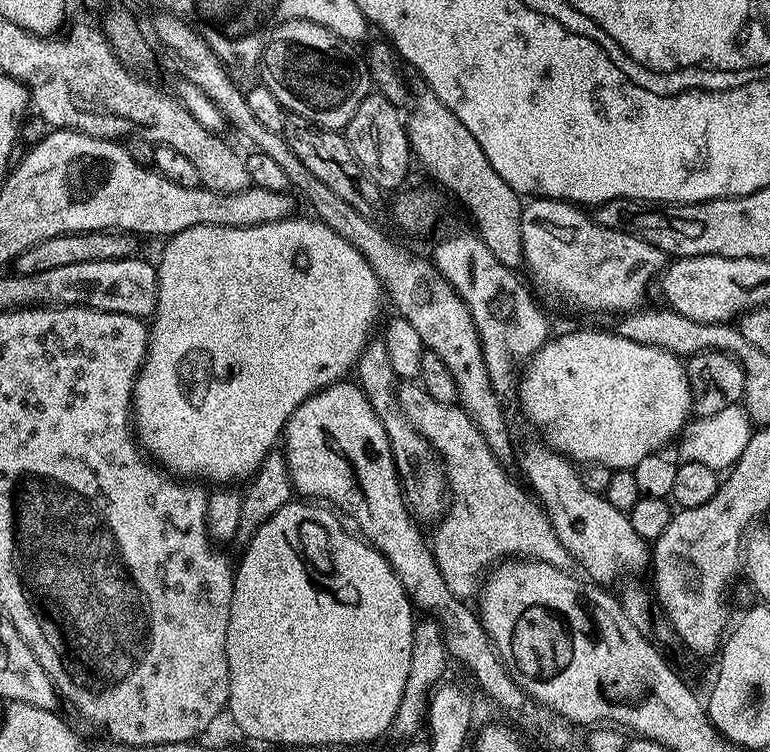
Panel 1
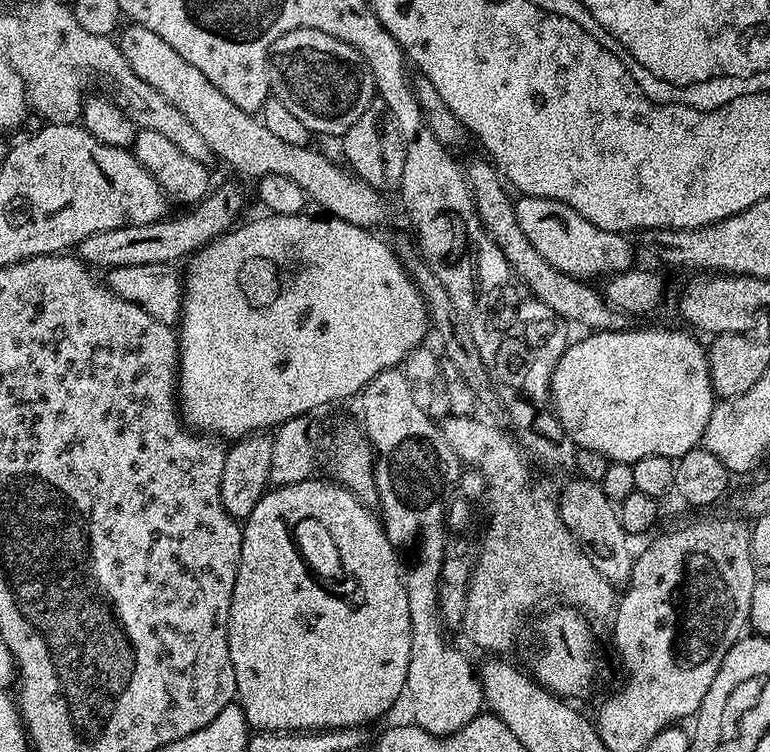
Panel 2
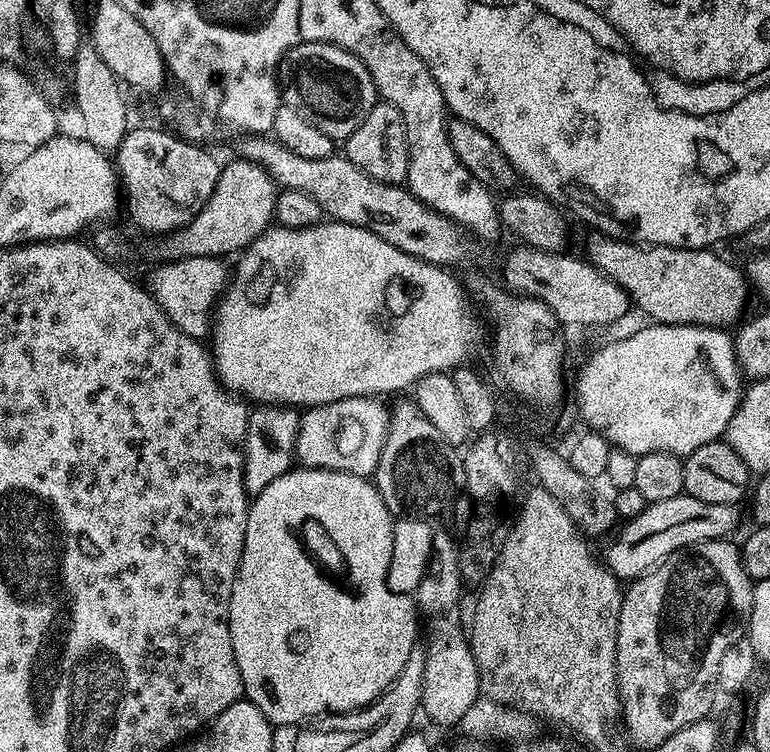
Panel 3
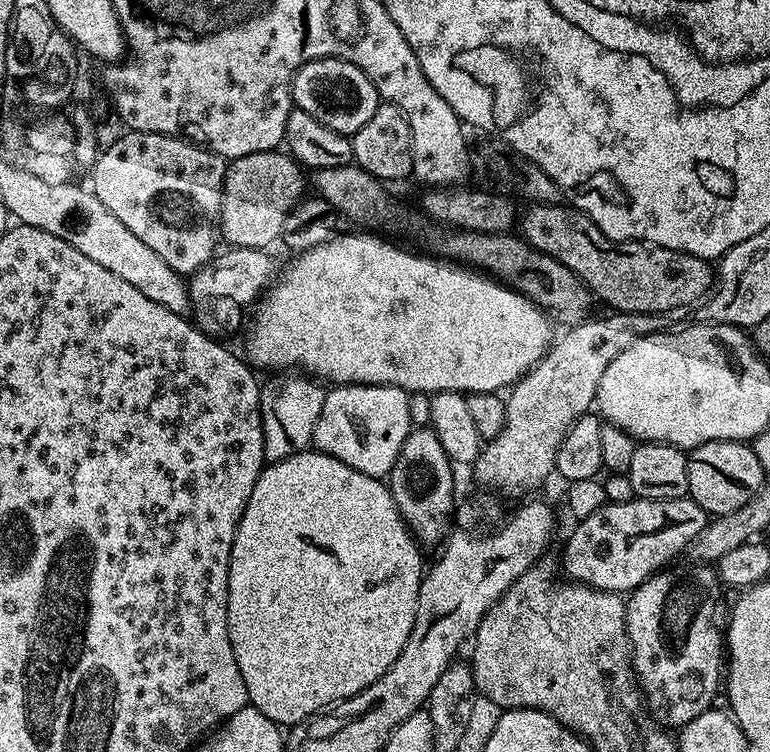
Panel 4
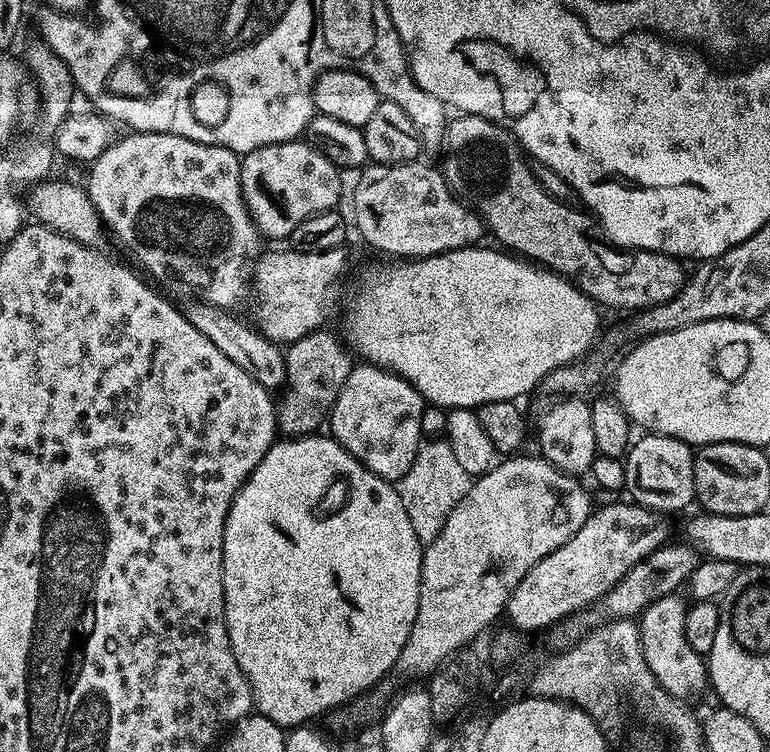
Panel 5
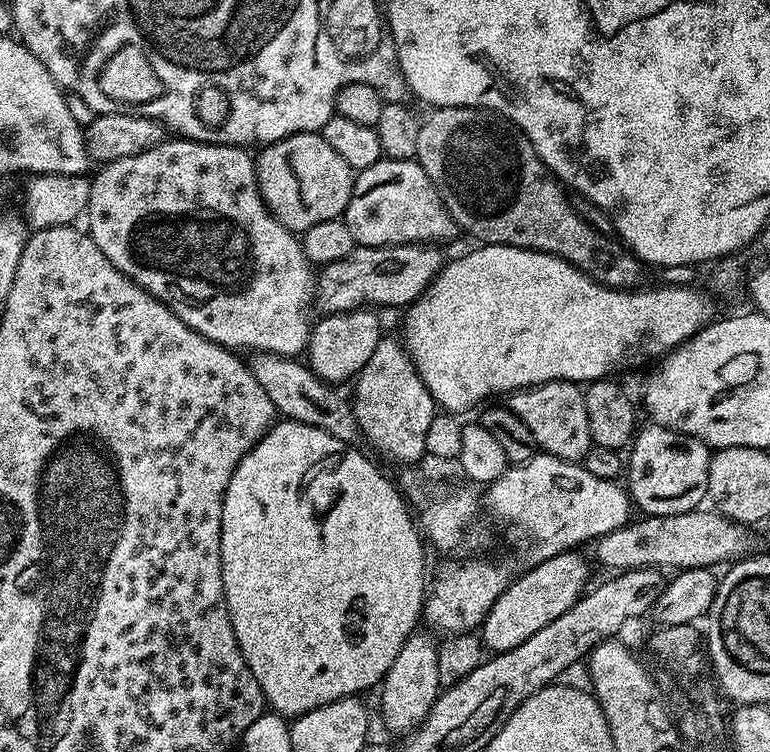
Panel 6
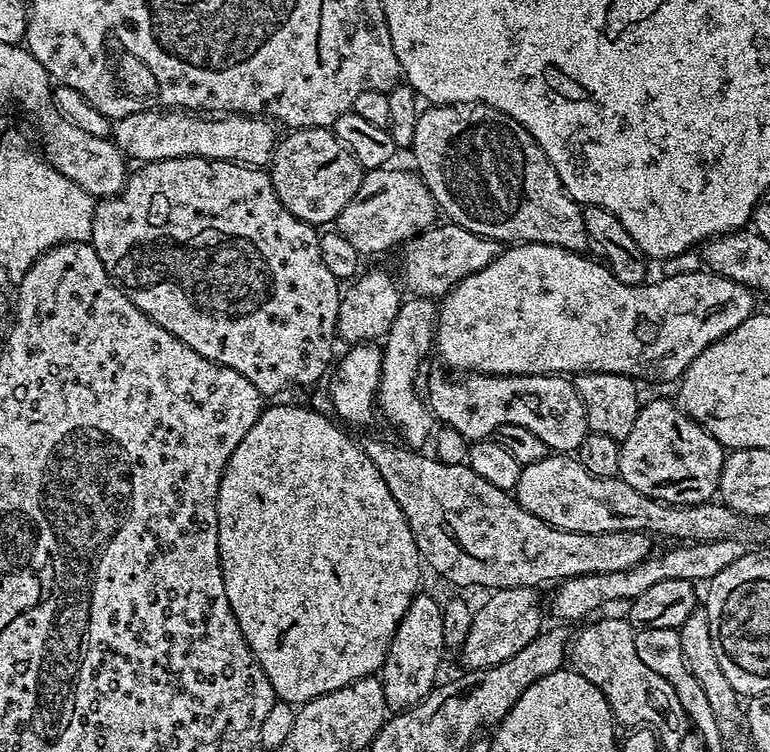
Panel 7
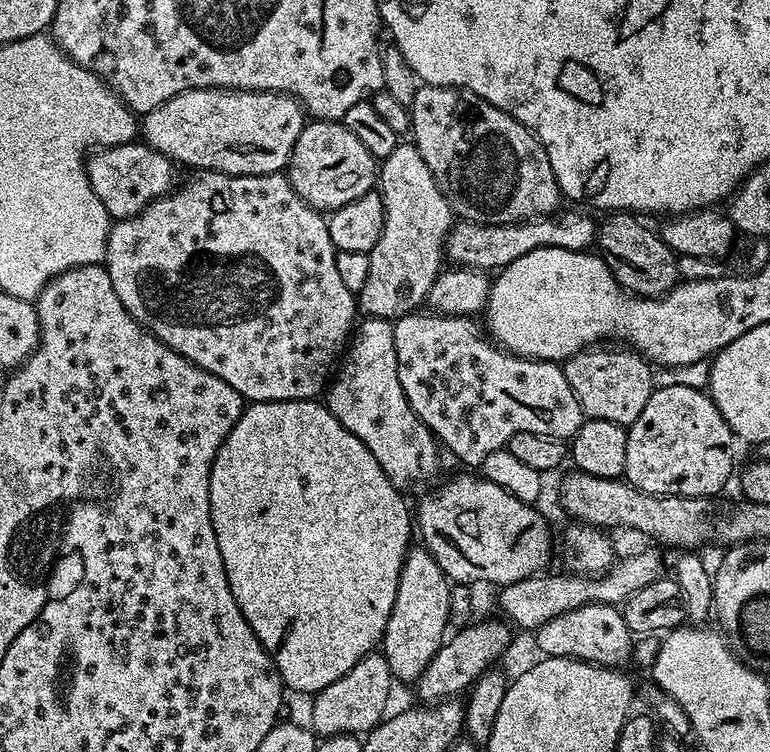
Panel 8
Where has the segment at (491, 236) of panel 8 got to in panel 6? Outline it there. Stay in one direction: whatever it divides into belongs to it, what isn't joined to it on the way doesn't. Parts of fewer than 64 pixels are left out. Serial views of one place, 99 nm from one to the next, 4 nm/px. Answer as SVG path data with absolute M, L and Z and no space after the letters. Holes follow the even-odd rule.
M387 244L355 247L344 260L330 262L319 269L316 277L315 307L321 313L352 312L356 308L385 304L400 308L412 304L432 284L446 263L439 247L430 244Z

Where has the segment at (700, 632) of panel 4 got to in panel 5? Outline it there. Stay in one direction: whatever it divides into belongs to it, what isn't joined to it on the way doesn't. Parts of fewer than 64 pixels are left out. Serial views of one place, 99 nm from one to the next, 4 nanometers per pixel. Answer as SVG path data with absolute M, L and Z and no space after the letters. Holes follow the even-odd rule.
M673 594L666 598L658 598L645 612L638 617L640 641L646 662L658 678L658 682L670 694L679 700L691 701L691 696L700 696L709 687L708 666L703 655L695 652L687 641L686 626L689 605L684 604L683 595Z

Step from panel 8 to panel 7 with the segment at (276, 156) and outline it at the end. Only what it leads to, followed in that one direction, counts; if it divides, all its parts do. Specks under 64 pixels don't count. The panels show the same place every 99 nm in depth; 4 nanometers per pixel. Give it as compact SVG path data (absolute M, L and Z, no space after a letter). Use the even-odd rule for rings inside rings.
M147 106L129 110L121 119L115 121L110 128L110 139L118 146L118 150L132 162L149 164L155 160L166 158L206 158L207 160L232 160L235 164L250 164L264 166L271 161L272 153L276 150L278 135L277 125L271 119L243 114L197 114L182 108L150 108Z

